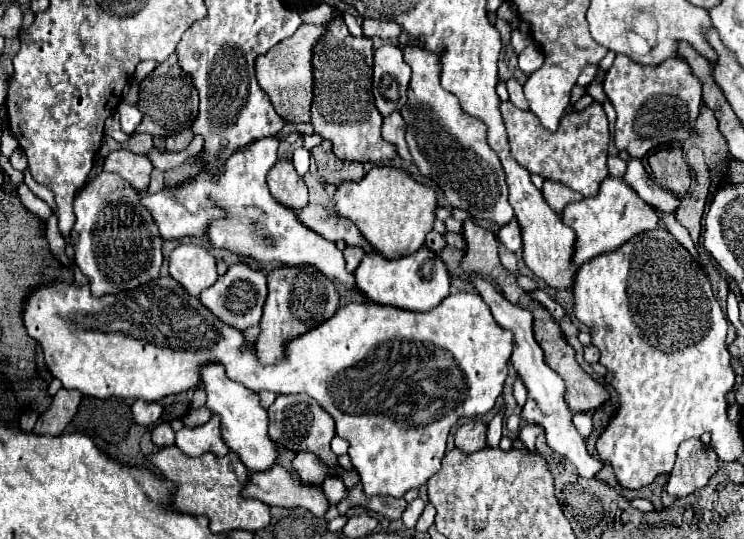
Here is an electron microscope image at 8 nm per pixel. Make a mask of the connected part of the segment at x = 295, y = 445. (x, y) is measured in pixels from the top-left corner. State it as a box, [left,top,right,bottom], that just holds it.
[267,395,341,469]

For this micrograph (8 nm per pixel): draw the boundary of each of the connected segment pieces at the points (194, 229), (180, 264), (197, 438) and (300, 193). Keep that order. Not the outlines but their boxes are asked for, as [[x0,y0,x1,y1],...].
[[143,189,221,241],[169,243,217,297],[175,415,229,457],[267,161,307,211]]

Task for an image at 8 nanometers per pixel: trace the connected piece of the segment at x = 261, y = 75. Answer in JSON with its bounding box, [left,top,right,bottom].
[257,23,325,123]

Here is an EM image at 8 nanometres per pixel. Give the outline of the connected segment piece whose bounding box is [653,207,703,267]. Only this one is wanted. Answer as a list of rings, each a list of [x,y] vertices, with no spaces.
[[[653,207],[653,209],[655,209],[655,213],[659,215],[661,227],[663,227],[665,231],[669,231],[669,233],[693,255],[693,259],[703,267],[703,259],[699,257],[699,253],[697,253],[697,249],[695,249],[695,243],[693,243],[693,239],[691,239],[691,235],[689,235],[689,231],[677,221],[675,213],[667,213],[667,211],[661,211],[661,209],[657,209],[657,207]]]

